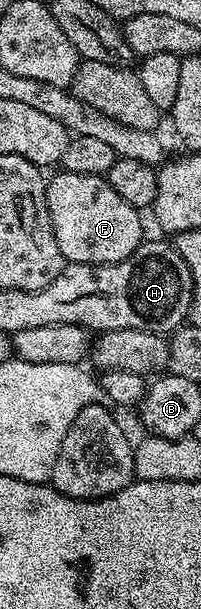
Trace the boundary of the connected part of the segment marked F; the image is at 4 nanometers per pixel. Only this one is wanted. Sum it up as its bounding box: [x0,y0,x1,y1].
[46,170,144,263]

